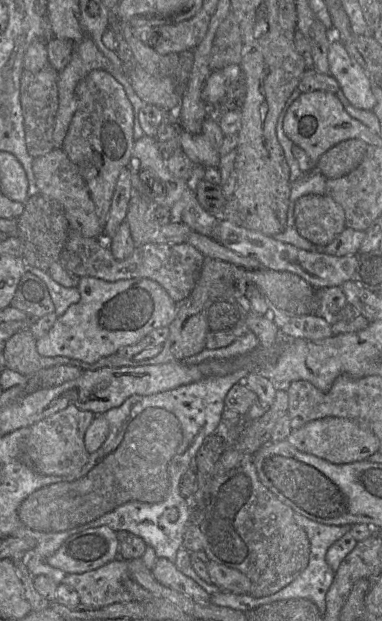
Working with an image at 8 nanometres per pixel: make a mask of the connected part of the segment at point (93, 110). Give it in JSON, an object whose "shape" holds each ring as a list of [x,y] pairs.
{"shape":[[[93,70],[76,88],[77,107],[63,142],[63,150],[77,164],[96,213],[104,226],[121,171],[128,167],[135,144],[136,117],[124,86],[110,73]]]}

